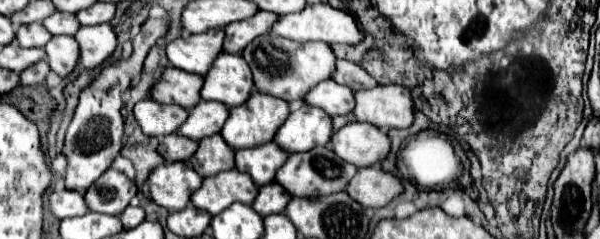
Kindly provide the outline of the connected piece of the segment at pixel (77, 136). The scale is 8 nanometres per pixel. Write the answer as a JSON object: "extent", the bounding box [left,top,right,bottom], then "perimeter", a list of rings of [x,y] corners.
{"extent":[63,19,169,193],"perimeter":[[[147,19],[143,23],[141,31],[133,39],[131,59],[129,61],[115,61],[113,65],[105,67],[103,73],[81,93],[81,99],[79,99],[75,117],[67,129],[65,147],[63,147],[63,153],[69,159],[67,173],[65,173],[65,187],[67,189],[85,193],[111,167],[113,159],[119,155],[119,151],[123,147],[121,141],[125,135],[125,129],[123,129],[125,123],[121,117],[121,109],[123,109],[121,95],[129,89],[131,79],[141,73],[143,59],[145,59],[147,51],[157,43],[157,39],[165,37],[167,31],[169,31],[167,19]]]}

